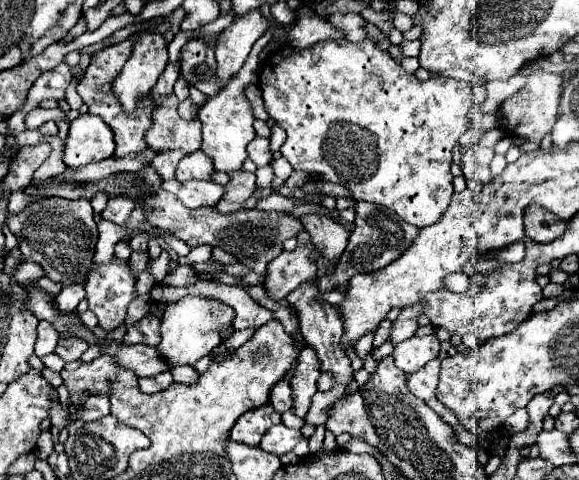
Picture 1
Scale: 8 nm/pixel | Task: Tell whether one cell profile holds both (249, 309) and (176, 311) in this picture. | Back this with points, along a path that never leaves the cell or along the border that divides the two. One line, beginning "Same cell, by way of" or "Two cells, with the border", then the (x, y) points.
Two cells, with the border (166, 303), (177, 301), (188, 295), (222, 302), (227, 306), (231, 306), (236, 312), (232, 325)

